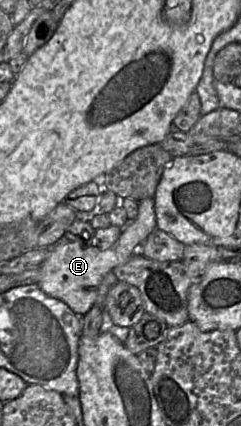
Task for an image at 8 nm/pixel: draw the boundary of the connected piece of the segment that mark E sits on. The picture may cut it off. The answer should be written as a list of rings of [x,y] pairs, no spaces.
[[[146,198],[139,201],[138,216],[123,227],[119,239],[109,249],[101,250],[93,245],[70,242],[66,237],[61,237],[49,249],[48,257],[40,265],[42,277],[38,285],[47,295],[65,302],[76,315],[84,316],[95,304],[99,285],[105,275],[136,254],[141,243],[155,229],[155,201],[154,198]]]

